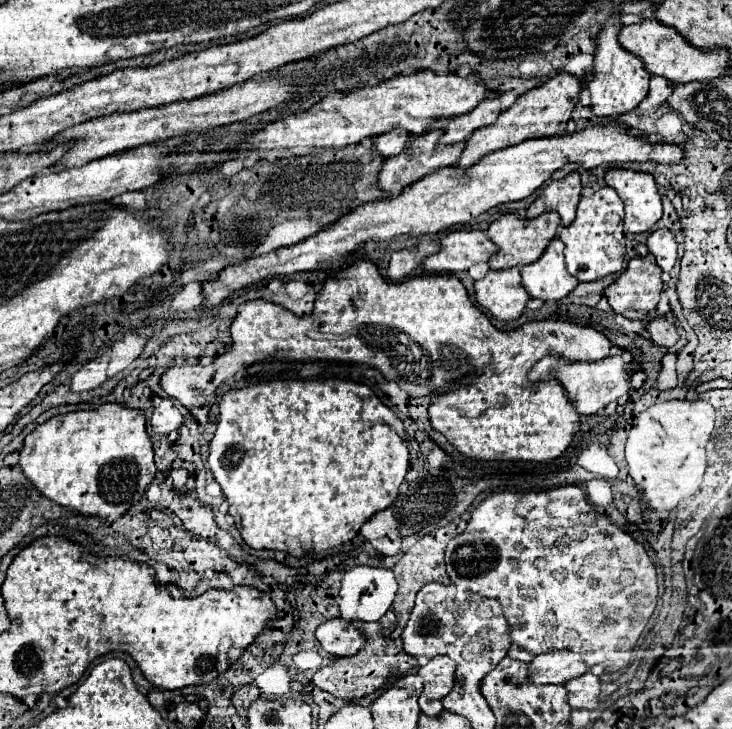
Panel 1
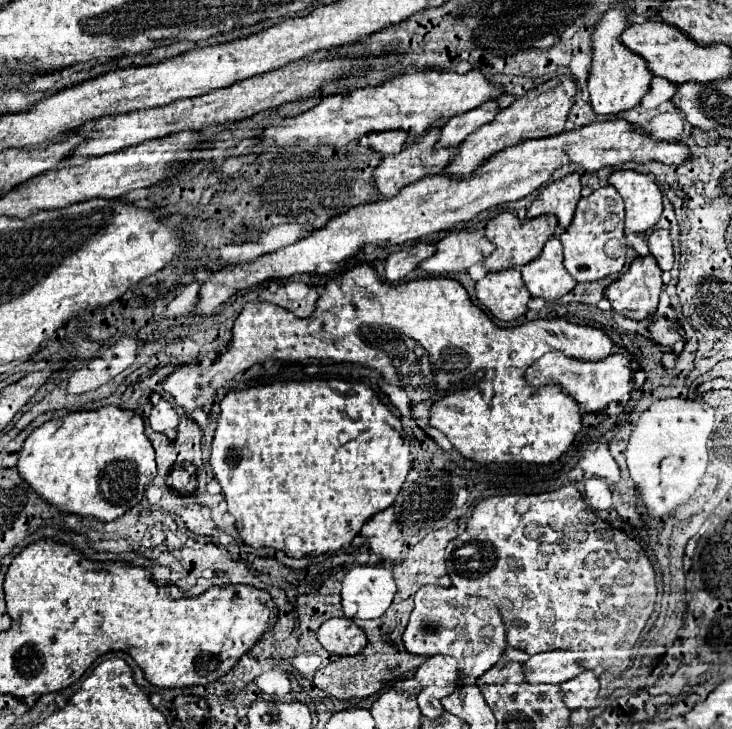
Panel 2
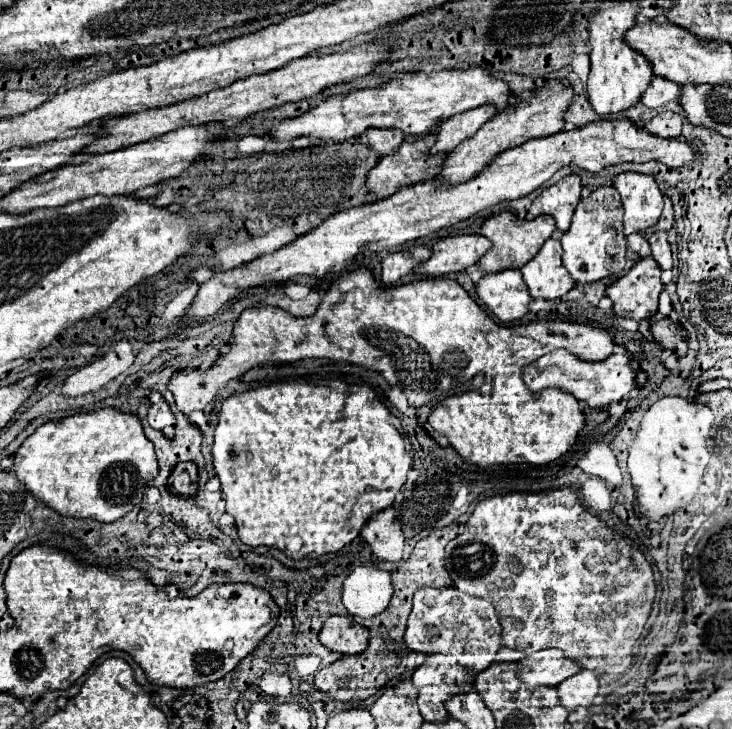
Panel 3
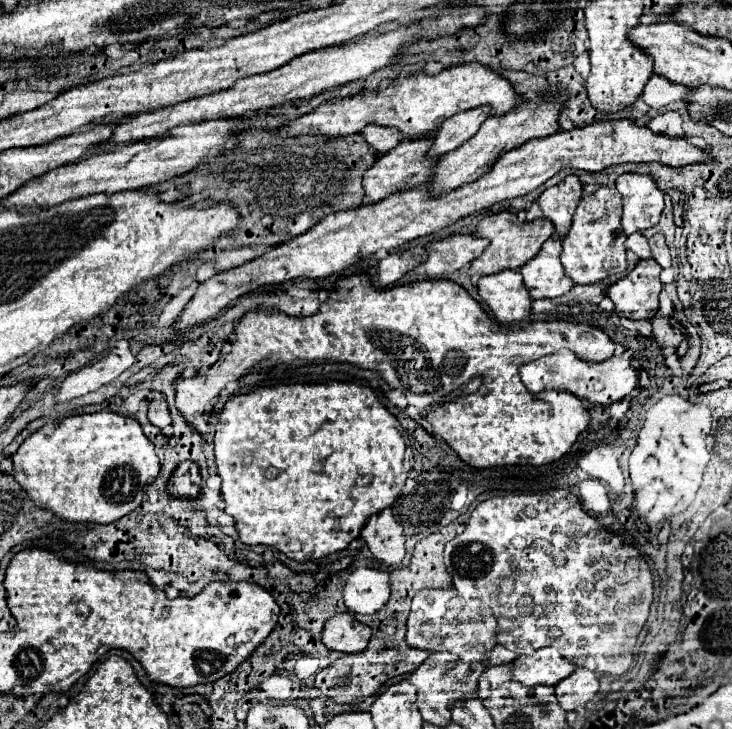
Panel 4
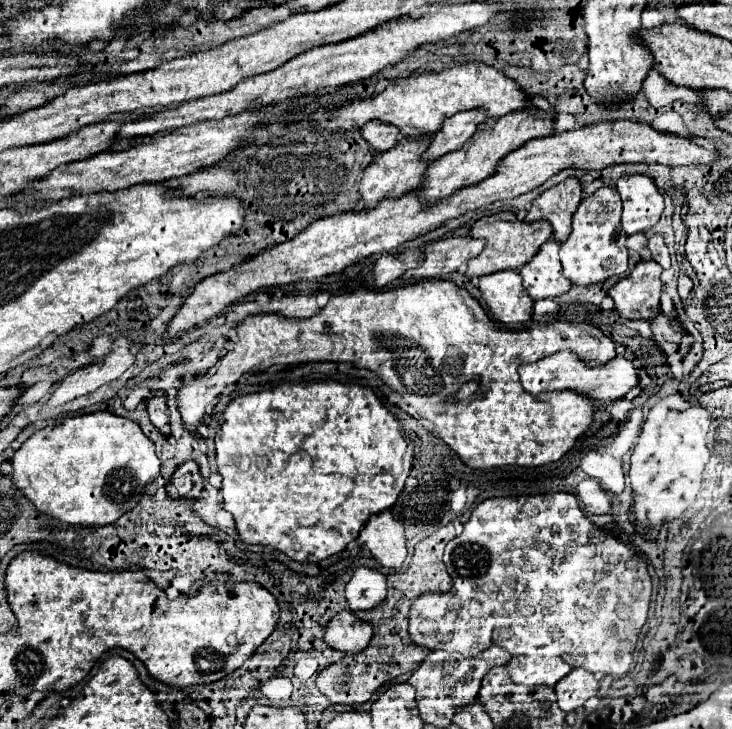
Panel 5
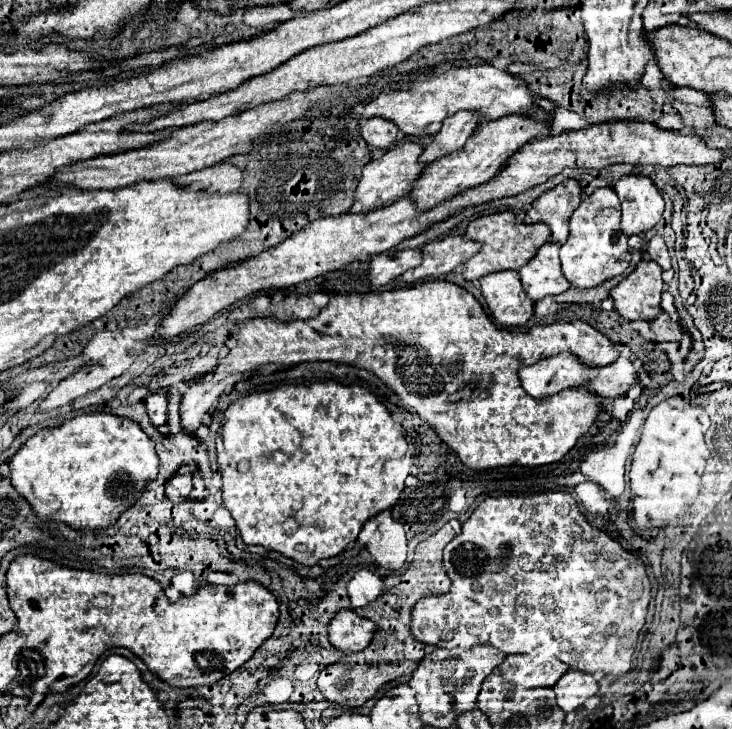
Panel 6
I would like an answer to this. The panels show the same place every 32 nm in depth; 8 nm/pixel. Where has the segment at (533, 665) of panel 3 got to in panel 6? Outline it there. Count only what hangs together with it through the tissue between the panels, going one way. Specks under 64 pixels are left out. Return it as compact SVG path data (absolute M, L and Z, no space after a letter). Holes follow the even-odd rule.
M510 654L498 666L502 672L502 682L510 686L536 688L536 686L552 686L556 680L568 670L560 660L556 662L540 662L532 654Z

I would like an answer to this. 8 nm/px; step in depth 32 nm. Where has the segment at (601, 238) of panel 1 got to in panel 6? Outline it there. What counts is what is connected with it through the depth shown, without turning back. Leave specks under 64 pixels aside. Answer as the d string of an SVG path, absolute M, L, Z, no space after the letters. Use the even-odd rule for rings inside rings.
M598 188L582 200L570 218L570 236L560 248L562 274L574 288L594 288L624 274L630 258L628 236L620 228L620 200L612 188Z

